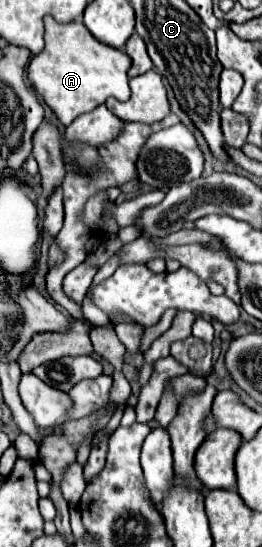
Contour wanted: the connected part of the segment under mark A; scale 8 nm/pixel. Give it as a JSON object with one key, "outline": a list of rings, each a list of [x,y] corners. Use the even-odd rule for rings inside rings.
{"outline":[[[51,16],[45,18],[45,50],[33,56],[27,78],[31,88],[43,96],[45,104],[55,112],[63,126],[69,126],[77,116],[97,108],[107,98],[117,98],[121,102],[129,100],[129,58],[123,50],[97,44],[83,22],[75,20],[69,24],[57,24]],[[91,100],[95,104],[91,104]]]}

